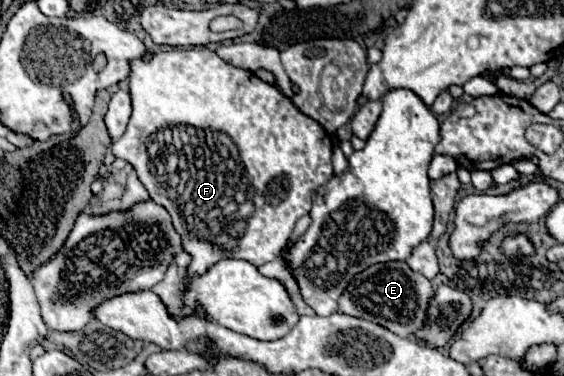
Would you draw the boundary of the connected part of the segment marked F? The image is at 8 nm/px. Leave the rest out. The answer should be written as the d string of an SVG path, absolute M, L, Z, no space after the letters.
M205 46L175 47L168 51L161 51L160 54L146 54L144 58L132 60L130 66L132 66L132 72L130 72L130 96L132 96L132 108L134 110L132 110L132 118L128 122L126 132L122 134L122 138L118 138L118 142L112 142L110 148L112 148L112 154L116 158L122 158L122 160L126 160L126 162L130 162L134 166L134 170L138 172L138 178L144 184L144 188L148 190L150 198L156 204L160 204L162 208L168 210L168 214L172 218L172 224L174 224L174 228L178 230L178 234L182 238L182 248L192 258L188 268L186 268L186 272L184 272L182 284L186 286L186 282L192 276L202 276L210 266L214 266L216 262L226 260L226 258L244 258L244 260L248 260L254 266L262 266L266 262L272 262L288 246L288 240L290 240L290 234L294 230L296 220L310 212L310 206L312 206L310 192L314 194L316 188L320 188L322 184L326 184L334 176L332 174L332 164L330 164L332 138L328 136L328 140L326 140L326 130L316 120L312 120L310 116L302 114L292 104L292 100L288 96L284 96L276 86L260 80L258 76L254 76L248 70L242 70L242 68L226 64L222 58L218 58L216 52L208 50Z

